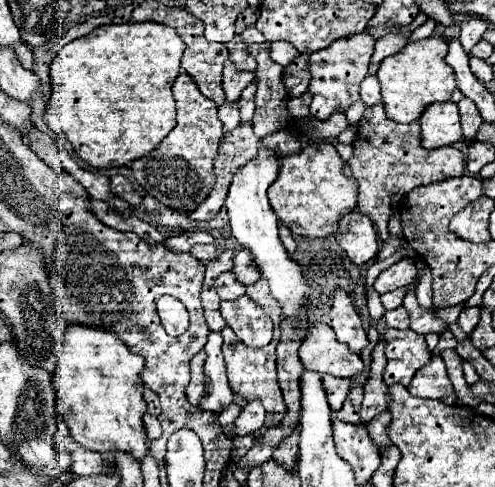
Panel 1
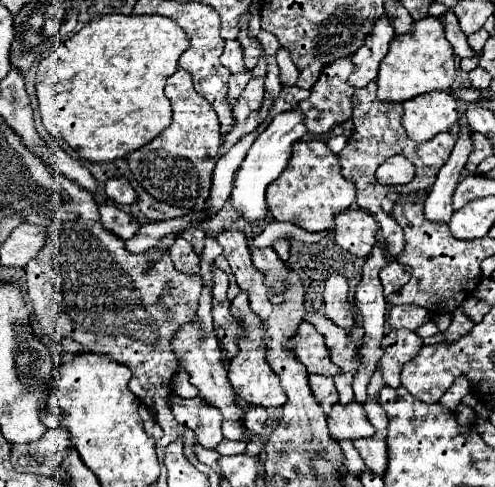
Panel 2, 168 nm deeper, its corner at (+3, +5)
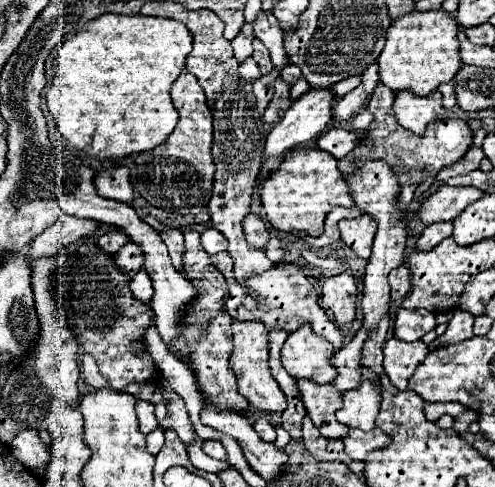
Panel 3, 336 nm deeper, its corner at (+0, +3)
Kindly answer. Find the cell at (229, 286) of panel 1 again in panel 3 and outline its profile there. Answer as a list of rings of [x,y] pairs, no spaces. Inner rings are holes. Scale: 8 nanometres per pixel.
[[[226,251],[216,253],[210,259],[212,259],[212,265],[224,275],[224,279],[228,283],[226,311],[230,313],[232,319],[260,321],[266,325],[266,329],[284,329],[288,333],[296,331],[302,323],[310,323],[318,335],[322,335],[330,343],[334,343],[336,351],[342,347],[344,335],[334,327],[334,323],[326,317],[322,307],[318,305],[318,293],[298,265],[292,265],[286,261],[274,263],[274,269],[268,269],[268,273],[252,275],[252,277],[248,277],[246,285],[240,285],[234,277],[234,269],[232,269],[234,261]]]

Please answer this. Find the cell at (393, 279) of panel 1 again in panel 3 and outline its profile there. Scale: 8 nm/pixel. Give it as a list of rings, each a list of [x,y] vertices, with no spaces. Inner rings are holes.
[[[396,267],[388,273],[388,281],[390,281],[390,299],[392,301],[400,301],[410,293],[410,271],[408,267]]]

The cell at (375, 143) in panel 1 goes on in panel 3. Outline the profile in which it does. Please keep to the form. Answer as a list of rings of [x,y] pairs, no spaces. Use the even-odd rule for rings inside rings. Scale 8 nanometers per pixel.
[[[382,83],[374,89],[370,101],[368,101],[368,111],[374,113],[374,121],[368,127],[366,135],[360,139],[358,147],[344,159],[338,161],[338,169],[340,173],[348,179],[356,167],[354,161],[364,161],[364,159],[384,159],[388,161],[388,165],[394,169],[394,173],[400,177],[402,183],[420,183],[426,177],[436,177],[436,173],[442,167],[454,165],[456,161],[460,161],[464,157],[464,153],[468,151],[468,147],[472,145],[472,129],[468,127],[468,123],[464,119],[458,117],[446,117],[440,121],[434,121],[432,125],[428,125],[428,129],[424,131],[424,135],[416,137],[412,131],[406,131],[394,117],[394,93],[384,87]],[[388,151],[392,155],[388,155]]]

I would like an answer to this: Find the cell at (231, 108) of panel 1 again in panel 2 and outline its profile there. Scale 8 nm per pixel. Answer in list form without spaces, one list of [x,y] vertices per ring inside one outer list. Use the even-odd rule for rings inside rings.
[[[243,71],[243,73],[237,73],[237,75],[231,75],[229,77],[229,93],[227,93],[227,103],[233,107],[237,101],[237,97],[241,95],[241,91],[245,89],[247,81],[251,79],[251,73],[249,71]]]

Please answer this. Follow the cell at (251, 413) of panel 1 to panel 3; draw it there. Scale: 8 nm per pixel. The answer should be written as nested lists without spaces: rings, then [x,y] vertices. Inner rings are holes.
[[[256,419],[254,421],[254,431],[258,433],[258,437],[262,439],[262,441],[276,441],[276,431],[274,431],[274,427],[266,421],[266,419]]]

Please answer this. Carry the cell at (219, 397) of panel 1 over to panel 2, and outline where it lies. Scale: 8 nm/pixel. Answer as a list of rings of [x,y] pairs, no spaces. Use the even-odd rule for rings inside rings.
[[[173,395],[171,407],[173,407],[175,419],[179,423],[191,427],[197,433],[199,443],[205,449],[215,449],[217,443],[223,439],[221,411],[217,411],[217,407],[205,403],[205,399],[201,399],[201,397],[183,399],[183,397]]]

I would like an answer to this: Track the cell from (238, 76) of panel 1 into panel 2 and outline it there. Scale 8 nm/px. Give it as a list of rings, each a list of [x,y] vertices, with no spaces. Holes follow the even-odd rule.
[[[227,41],[225,43],[225,51],[221,55],[221,65],[227,67],[231,73],[241,73],[245,71],[245,65],[243,65],[243,51],[241,51],[241,45],[237,41]]]

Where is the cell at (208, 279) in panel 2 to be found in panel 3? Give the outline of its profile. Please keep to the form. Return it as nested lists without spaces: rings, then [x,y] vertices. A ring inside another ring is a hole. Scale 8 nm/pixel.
[[[208,227],[202,231],[202,245],[208,251],[208,255],[220,253],[220,251],[226,251],[226,237],[218,229]]]

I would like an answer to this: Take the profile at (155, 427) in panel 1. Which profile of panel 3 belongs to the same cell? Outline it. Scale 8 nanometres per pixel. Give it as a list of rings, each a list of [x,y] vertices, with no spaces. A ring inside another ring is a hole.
[[[158,427],[156,431],[152,431],[152,433],[148,433],[146,435],[146,449],[150,451],[150,453],[158,453],[160,449],[162,449],[162,445],[164,445],[164,431]]]

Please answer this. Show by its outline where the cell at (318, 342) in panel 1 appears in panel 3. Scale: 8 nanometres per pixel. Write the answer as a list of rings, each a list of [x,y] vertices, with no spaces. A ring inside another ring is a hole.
[[[302,325],[294,333],[288,335],[288,339],[282,347],[282,365],[294,379],[310,379],[318,385],[324,385],[336,377],[336,369],[330,365],[332,355],[334,355],[332,343],[328,339],[316,335],[310,325]]]

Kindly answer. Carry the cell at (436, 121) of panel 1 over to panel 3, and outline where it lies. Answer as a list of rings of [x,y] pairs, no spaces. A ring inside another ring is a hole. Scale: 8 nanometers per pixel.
[[[434,91],[428,97],[416,97],[414,93],[396,93],[394,113],[398,123],[416,135],[422,135],[428,123],[446,117],[440,91]]]

